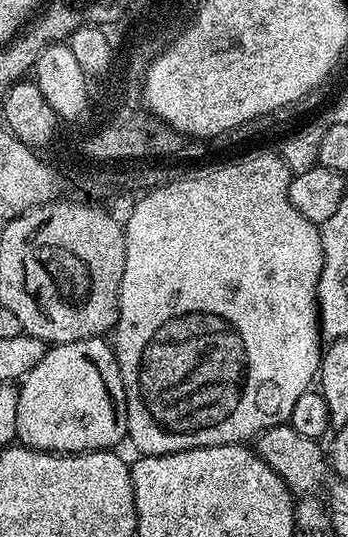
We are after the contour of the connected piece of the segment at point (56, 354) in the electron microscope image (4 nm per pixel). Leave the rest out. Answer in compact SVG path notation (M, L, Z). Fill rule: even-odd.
M95 336L69 344L57 344L44 353L42 362L30 370L19 385L18 422L16 440L23 447L37 448L39 452L103 452L117 447L116 443L128 435L126 422L126 390L118 370L116 353L107 339Z

